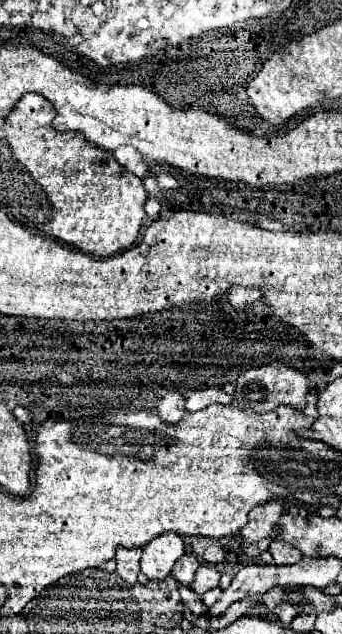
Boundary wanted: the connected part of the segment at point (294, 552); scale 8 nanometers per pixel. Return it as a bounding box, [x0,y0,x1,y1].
[268,541,302,565]

